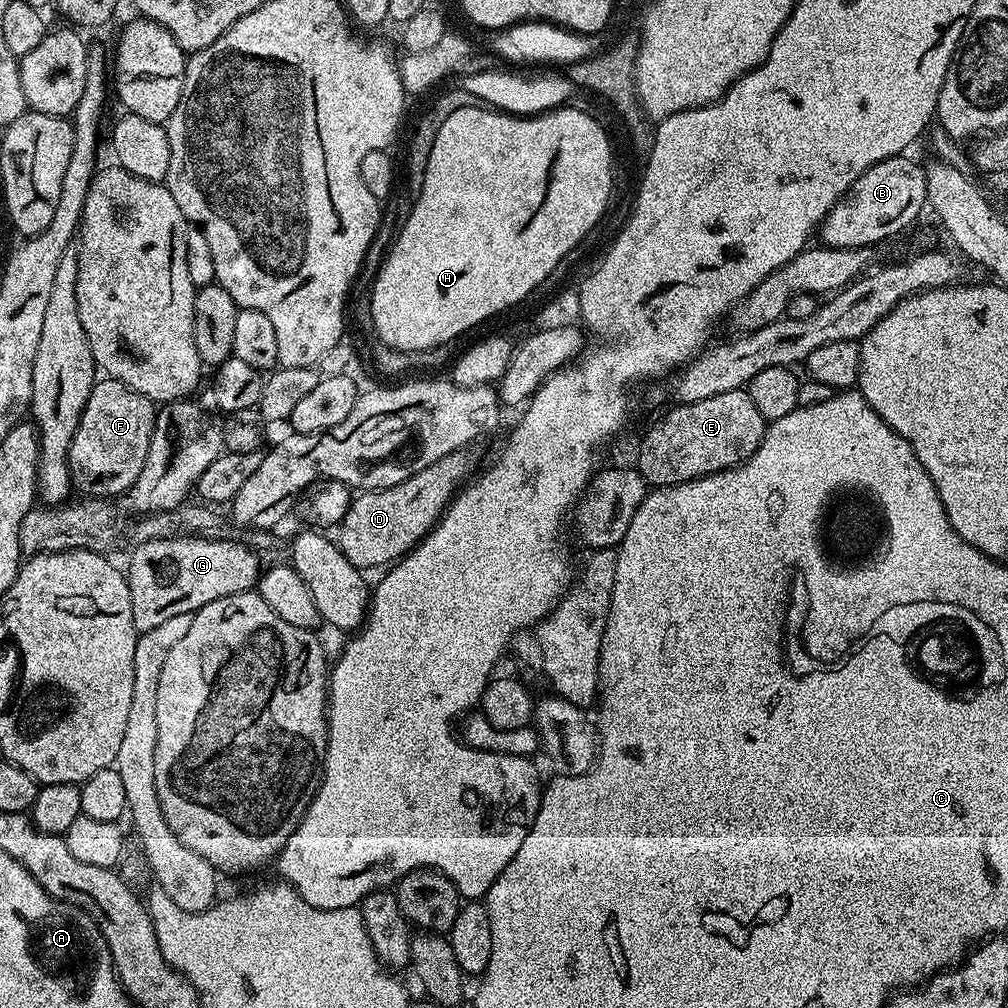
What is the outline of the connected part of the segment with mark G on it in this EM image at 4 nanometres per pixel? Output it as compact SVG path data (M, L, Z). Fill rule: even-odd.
M178 535L139 541L135 547L126 575L137 633L154 630L177 614L197 612L218 598L255 589L262 571L261 557L240 541Z

